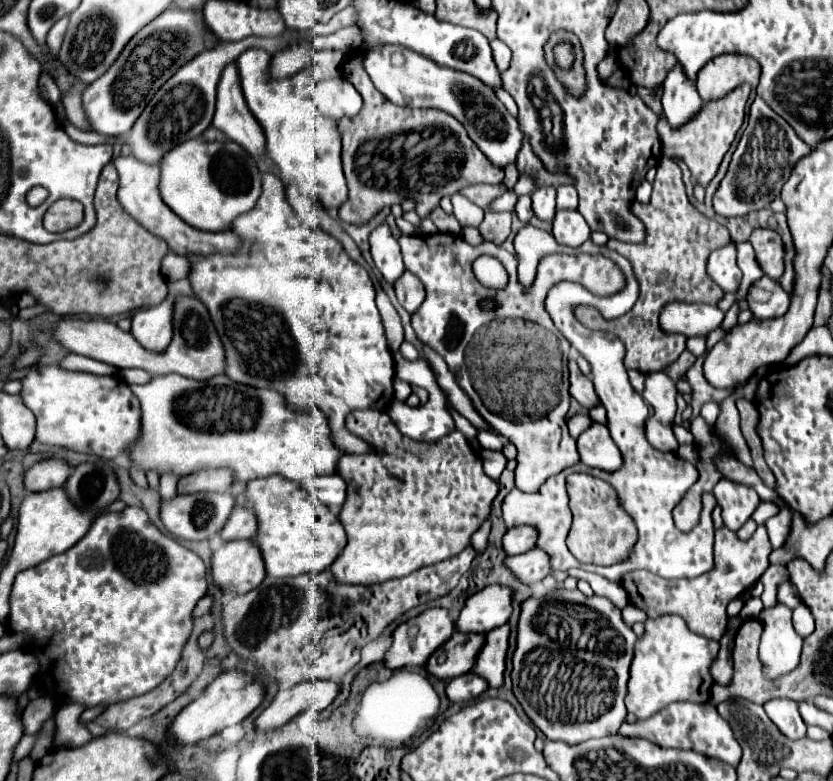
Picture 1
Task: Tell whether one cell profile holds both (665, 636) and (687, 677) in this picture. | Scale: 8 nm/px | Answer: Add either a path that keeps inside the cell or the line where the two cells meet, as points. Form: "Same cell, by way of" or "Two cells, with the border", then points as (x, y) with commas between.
Same cell, by way of (673, 646)

